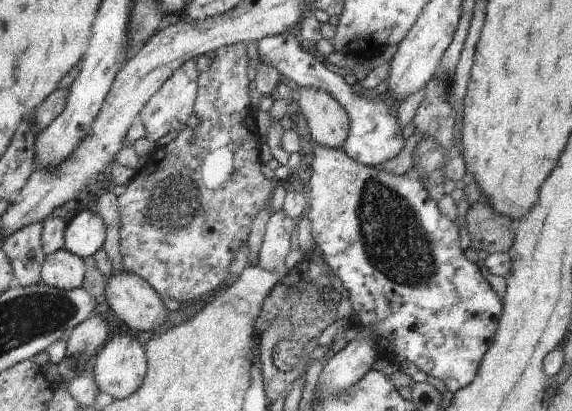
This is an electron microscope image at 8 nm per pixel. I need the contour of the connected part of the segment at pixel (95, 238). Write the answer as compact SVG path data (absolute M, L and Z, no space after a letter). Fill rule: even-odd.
M81 211L75 215L64 232L63 249L75 257L93 257L104 248L105 227L101 217L91 211Z

